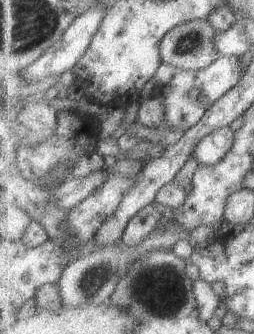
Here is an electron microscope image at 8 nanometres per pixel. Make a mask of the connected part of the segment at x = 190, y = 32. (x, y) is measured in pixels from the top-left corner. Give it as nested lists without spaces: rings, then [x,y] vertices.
[[[196,19],[174,27],[160,45],[164,62],[184,71],[210,67],[222,56],[218,49],[218,43],[216,43],[218,32],[209,19]]]

